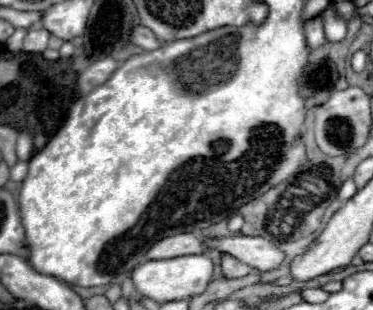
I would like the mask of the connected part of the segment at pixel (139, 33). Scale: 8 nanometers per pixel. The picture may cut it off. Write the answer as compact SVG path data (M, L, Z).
M136 26L134 32L132 32L132 42L144 50L154 50L154 48L160 48L162 42L154 36L154 32L150 32L150 28L146 26Z

